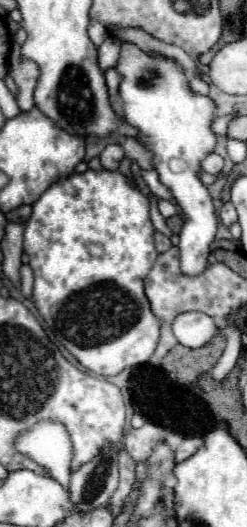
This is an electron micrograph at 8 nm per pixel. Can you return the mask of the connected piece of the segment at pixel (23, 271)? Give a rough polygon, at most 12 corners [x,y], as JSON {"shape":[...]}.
{"shape":[[28,264],[20,268],[20,292],[30,298],[34,274]]}

